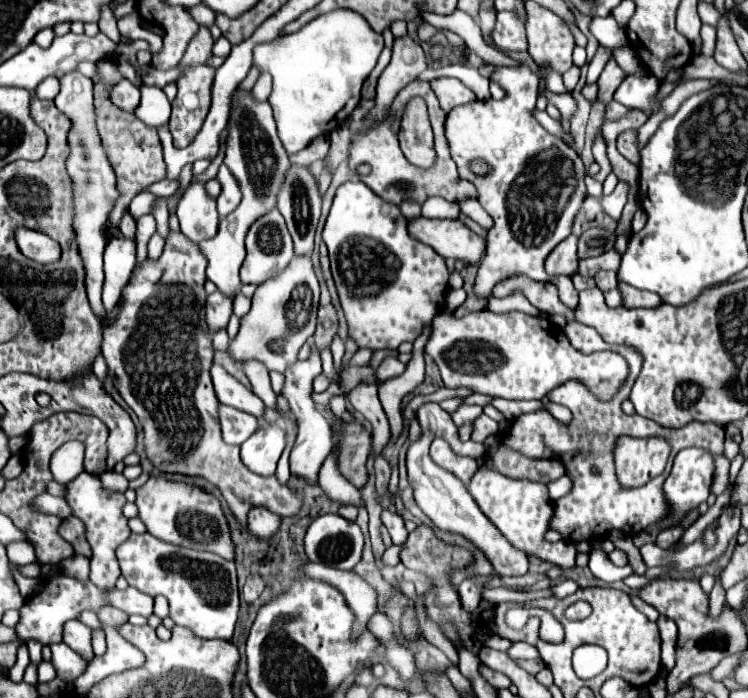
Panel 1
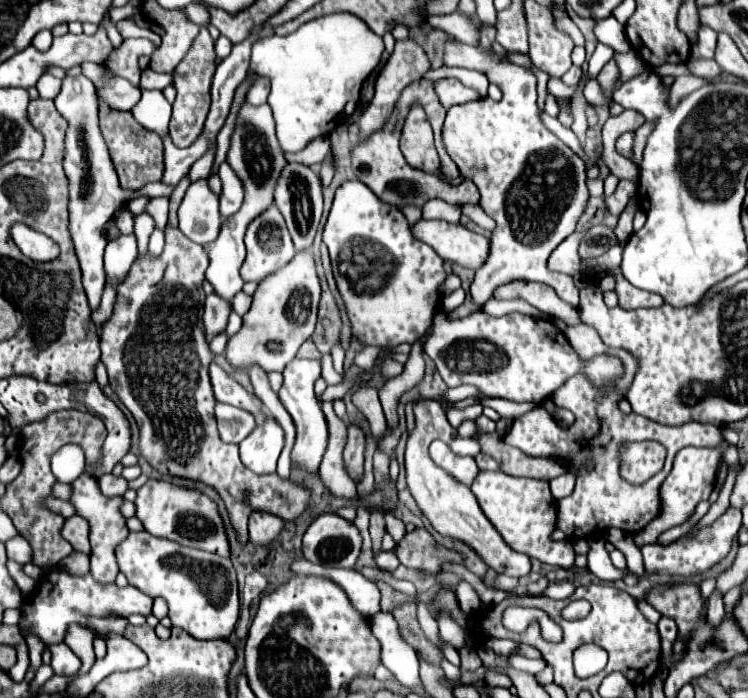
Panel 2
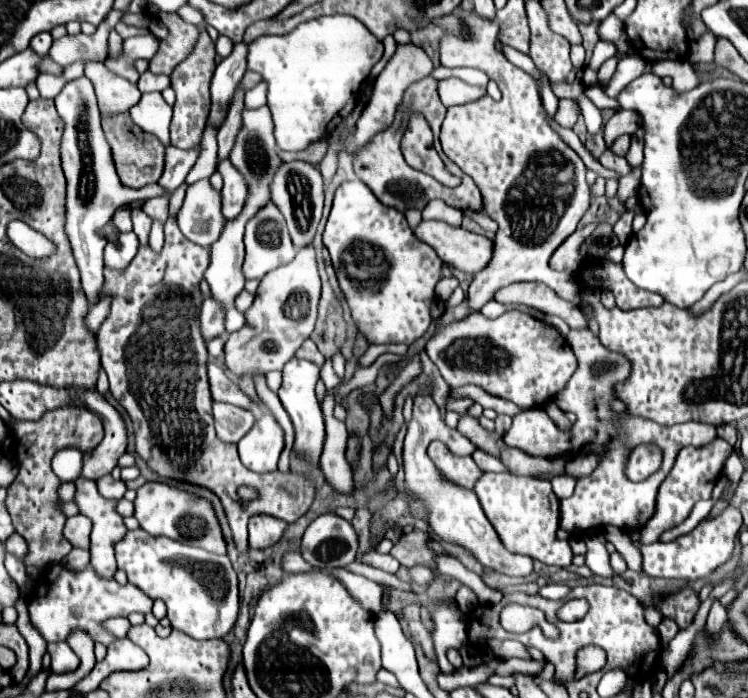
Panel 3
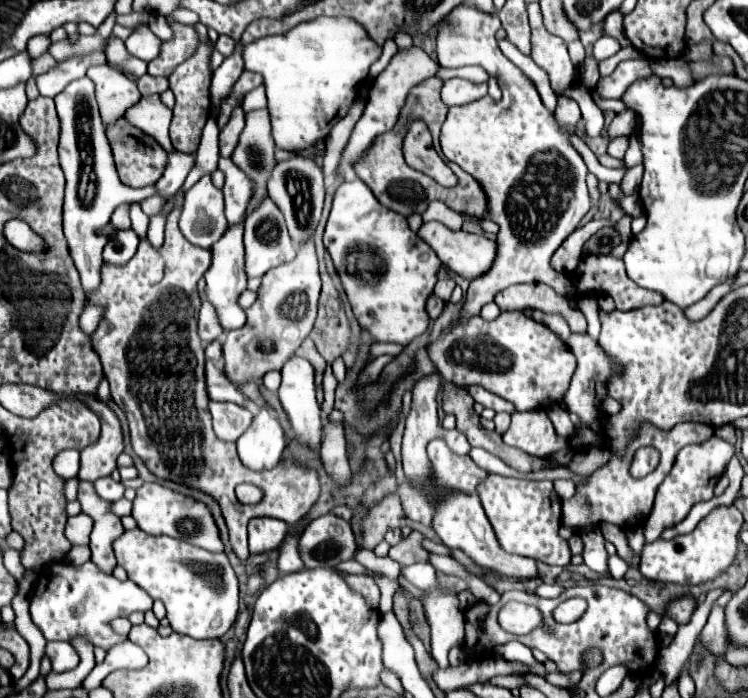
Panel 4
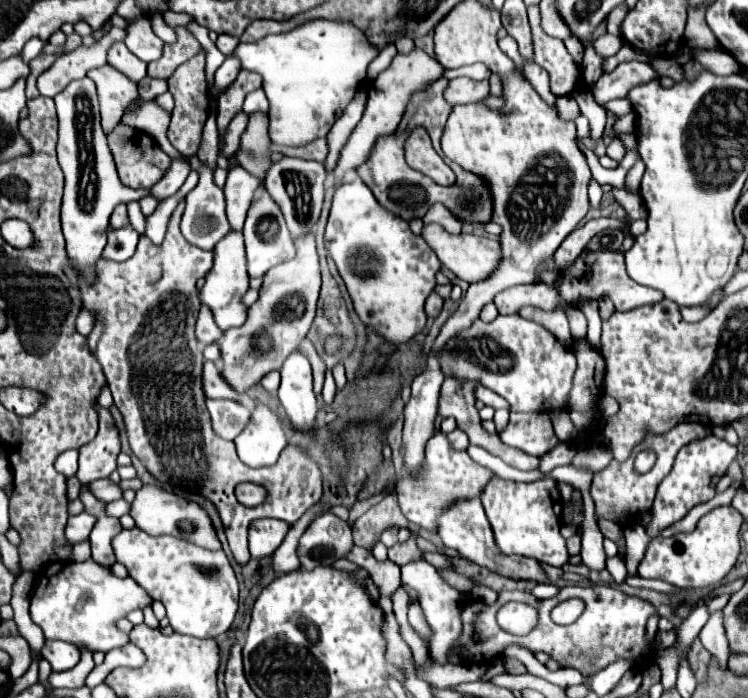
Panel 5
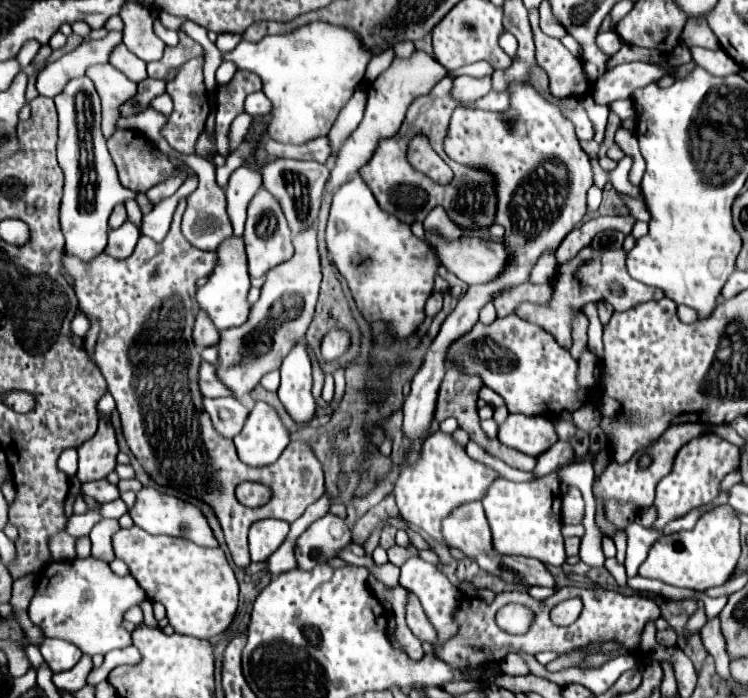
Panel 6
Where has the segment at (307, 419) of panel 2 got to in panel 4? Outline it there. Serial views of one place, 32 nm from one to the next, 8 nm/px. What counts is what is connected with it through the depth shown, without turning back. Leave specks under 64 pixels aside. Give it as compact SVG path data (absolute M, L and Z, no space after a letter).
M292 356L284 368L282 368L282 384L278 388L278 398L284 406L284 412L288 414L292 422L292 430L296 432L298 444L308 446L310 450L320 450L322 442L322 420L320 420L320 406L316 402L314 394L314 366L298 356Z

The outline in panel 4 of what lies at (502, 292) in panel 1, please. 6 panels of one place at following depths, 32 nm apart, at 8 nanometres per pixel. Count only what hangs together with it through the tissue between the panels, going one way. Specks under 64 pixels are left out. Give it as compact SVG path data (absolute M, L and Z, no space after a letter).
M534 282L514 284L514 286L500 290L494 300L506 312L532 308L532 310L542 310L542 312L550 312L550 314L560 314L566 318L572 332L586 330L586 318L578 310L578 306L572 300L558 296L546 284L534 284Z

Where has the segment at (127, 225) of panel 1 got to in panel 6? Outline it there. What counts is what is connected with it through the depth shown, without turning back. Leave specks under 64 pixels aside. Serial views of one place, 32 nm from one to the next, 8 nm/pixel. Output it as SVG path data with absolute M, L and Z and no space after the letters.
M118 204L116 208L112 211L112 214L109 217L108 224L110 224L110 229L117 229L126 222L126 208L124 204Z

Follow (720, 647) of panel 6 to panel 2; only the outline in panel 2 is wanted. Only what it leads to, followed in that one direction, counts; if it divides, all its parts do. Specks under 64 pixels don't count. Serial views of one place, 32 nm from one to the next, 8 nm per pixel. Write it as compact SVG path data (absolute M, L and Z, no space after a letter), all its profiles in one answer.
M714 590L708 598L708 622L718 624L724 618L726 610L724 610L724 602L722 602L722 594L718 590Z

